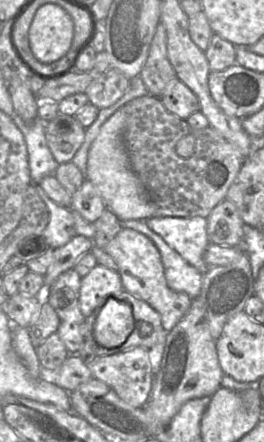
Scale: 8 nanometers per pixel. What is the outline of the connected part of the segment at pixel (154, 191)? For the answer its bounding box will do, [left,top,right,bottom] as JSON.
[123,95,246,218]

